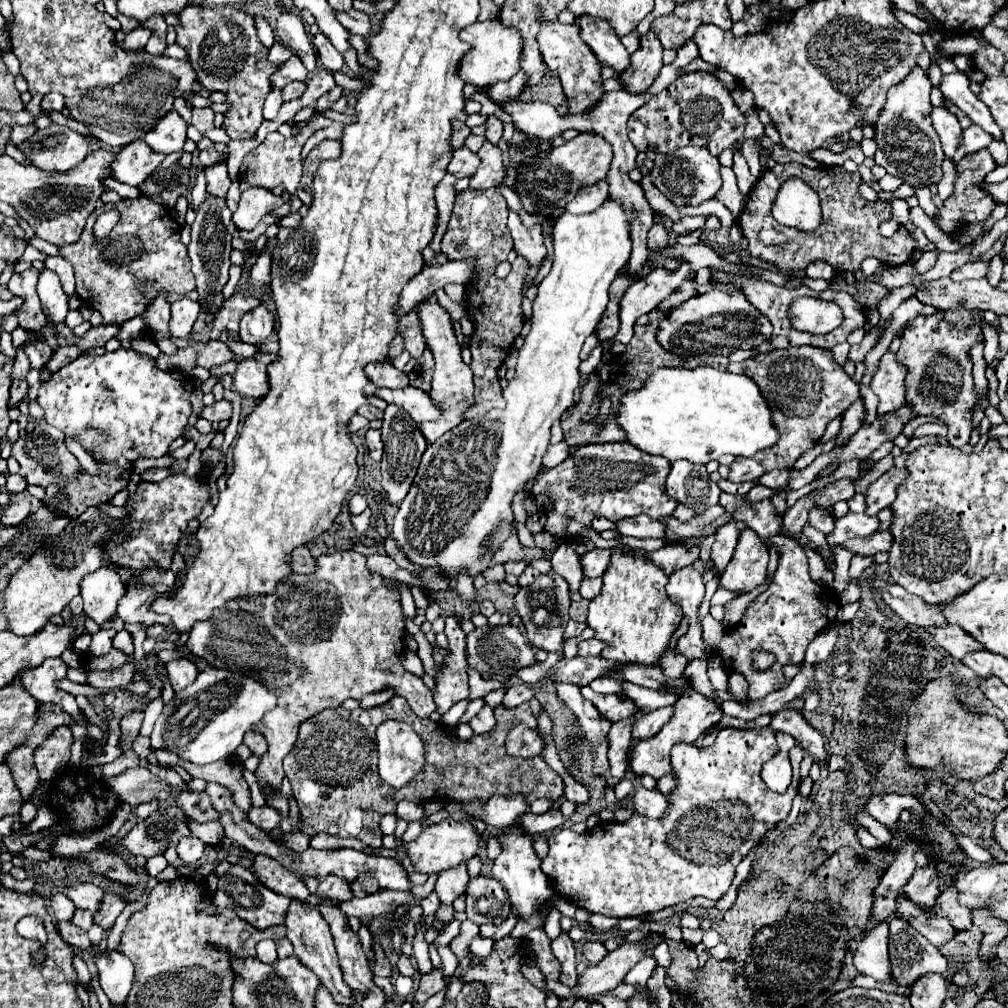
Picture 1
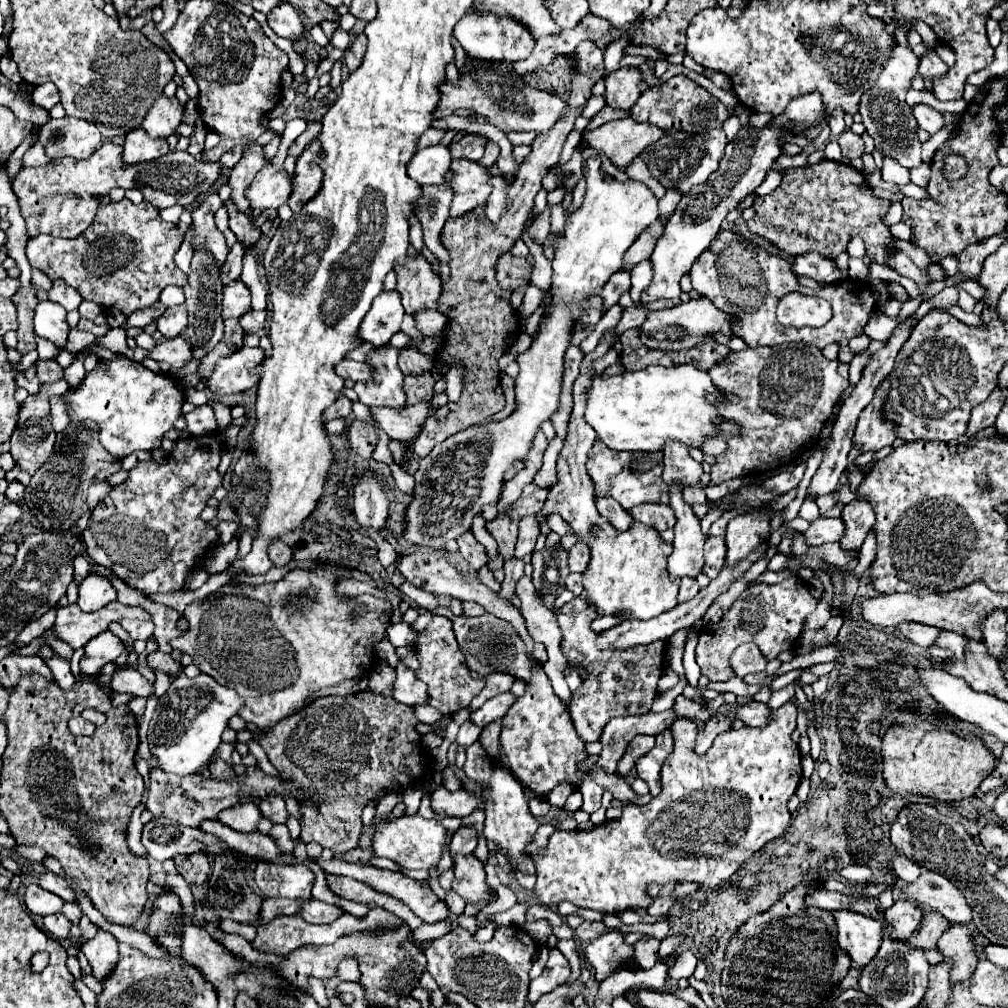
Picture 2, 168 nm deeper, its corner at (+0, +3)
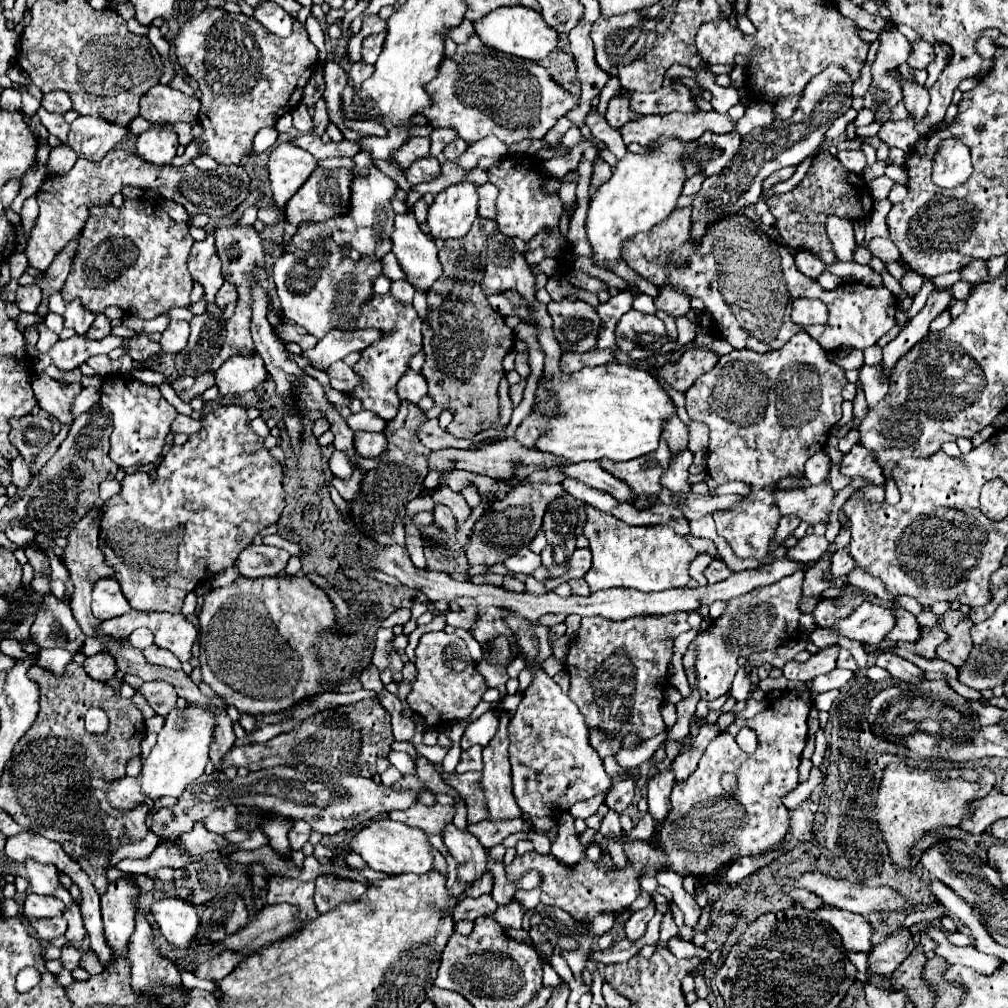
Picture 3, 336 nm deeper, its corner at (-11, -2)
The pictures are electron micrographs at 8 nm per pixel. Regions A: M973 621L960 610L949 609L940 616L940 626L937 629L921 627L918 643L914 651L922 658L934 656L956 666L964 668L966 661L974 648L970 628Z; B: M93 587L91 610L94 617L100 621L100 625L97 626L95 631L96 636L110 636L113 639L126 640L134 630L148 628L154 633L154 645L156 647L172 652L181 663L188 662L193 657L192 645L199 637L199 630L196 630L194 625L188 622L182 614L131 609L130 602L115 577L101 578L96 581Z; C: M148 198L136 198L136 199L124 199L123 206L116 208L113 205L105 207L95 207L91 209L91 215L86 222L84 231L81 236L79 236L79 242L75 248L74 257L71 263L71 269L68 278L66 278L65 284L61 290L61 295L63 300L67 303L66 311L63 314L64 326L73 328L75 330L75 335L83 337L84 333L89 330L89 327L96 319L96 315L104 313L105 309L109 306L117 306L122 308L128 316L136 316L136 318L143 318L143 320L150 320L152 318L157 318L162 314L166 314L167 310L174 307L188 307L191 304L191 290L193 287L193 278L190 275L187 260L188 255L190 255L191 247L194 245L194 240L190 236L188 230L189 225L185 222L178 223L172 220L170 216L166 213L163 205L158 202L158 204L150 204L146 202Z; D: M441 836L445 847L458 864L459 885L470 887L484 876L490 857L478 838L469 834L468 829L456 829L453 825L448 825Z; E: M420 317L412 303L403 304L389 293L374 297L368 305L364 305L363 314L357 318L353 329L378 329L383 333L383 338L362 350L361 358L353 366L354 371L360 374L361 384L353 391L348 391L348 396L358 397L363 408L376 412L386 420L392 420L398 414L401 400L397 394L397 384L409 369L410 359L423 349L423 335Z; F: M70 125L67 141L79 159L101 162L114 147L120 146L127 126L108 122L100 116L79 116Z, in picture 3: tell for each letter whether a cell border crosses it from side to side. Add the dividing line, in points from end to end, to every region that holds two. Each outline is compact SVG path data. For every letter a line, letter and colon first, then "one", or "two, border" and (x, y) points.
A: two, border (938, 627), (947, 634), (947, 639), (936, 649), (937, 655)
B: two, border (130, 608), (122, 615), (109, 617), (100, 622)
C: two, border (67, 303), (77, 297), (97, 314)
D: one
E: one
F: one

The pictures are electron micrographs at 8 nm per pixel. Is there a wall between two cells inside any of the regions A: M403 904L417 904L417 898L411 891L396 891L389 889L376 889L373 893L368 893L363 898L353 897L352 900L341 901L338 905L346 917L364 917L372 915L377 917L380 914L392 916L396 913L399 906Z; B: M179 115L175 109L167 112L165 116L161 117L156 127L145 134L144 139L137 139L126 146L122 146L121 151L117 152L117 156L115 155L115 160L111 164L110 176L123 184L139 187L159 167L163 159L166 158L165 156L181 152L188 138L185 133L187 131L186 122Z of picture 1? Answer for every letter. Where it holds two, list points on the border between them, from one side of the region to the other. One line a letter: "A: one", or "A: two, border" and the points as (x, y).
A: one
B: two, border (144, 138), (144, 141), (154, 151), (160, 152), (164, 156)

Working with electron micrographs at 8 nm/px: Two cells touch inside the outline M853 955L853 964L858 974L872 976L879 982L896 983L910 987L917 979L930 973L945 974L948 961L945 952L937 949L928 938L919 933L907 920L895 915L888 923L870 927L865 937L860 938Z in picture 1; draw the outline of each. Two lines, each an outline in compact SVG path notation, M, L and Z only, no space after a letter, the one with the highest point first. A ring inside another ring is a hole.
M895 915L888 922L889 937L888 949L890 964L895 983L902 987L910 987L917 979L930 973L945 974L948 969L948 961L945 952L937 949L928 938L919 933L907 920Z
M883 923L871 926L865 937L860 938L853 955L853 964L858 974L872 976L879 982L895 983L891 971L888 937L888 923Z

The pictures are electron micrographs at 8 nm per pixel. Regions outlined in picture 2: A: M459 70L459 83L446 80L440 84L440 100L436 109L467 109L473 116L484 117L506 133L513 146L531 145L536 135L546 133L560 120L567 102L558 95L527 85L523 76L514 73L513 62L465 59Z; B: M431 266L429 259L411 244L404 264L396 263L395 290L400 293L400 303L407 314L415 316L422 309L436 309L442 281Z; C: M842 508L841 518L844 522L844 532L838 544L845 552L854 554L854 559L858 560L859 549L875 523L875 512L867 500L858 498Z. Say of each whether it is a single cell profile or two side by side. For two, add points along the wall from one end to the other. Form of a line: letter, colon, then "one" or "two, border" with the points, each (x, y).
A: two, border (506, 133), (510, 130), (534, 130), (538, 133)
B: one
C: one

